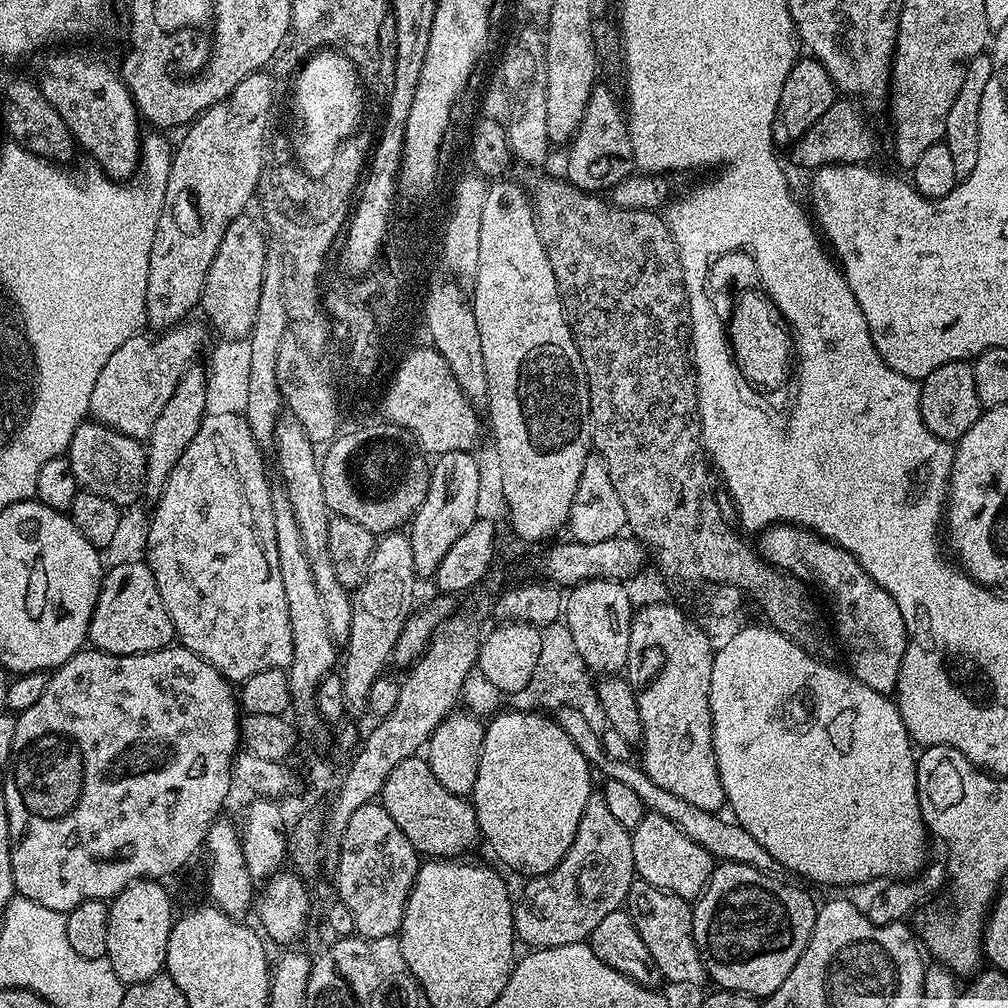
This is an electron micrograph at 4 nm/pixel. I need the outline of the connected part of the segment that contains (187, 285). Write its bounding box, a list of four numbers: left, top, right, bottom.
[146,70,274,330]

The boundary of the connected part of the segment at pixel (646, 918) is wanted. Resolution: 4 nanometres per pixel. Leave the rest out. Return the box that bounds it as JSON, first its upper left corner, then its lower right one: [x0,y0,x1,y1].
[626,879,706,984]

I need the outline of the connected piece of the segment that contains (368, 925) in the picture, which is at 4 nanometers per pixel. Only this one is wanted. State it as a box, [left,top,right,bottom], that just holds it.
[335,802,422,938]

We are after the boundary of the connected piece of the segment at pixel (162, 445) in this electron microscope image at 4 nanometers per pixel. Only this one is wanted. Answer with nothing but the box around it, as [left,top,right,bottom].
[144,366,206,501]

